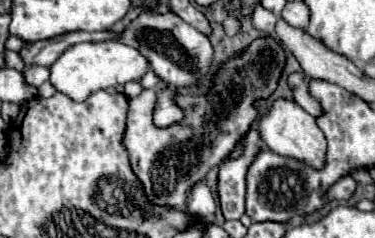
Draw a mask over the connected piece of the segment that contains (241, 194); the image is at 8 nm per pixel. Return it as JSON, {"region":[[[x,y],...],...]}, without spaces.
{"region":[[[257,129],[243,137],[243,151],[239,157],[227,157],[219,165],[217,175],[217,193],[219,205],[225,219],[241,219],[245,213],[245,177],[249,165],[255,161],[257,153],[261,151],[261,135]]]}

